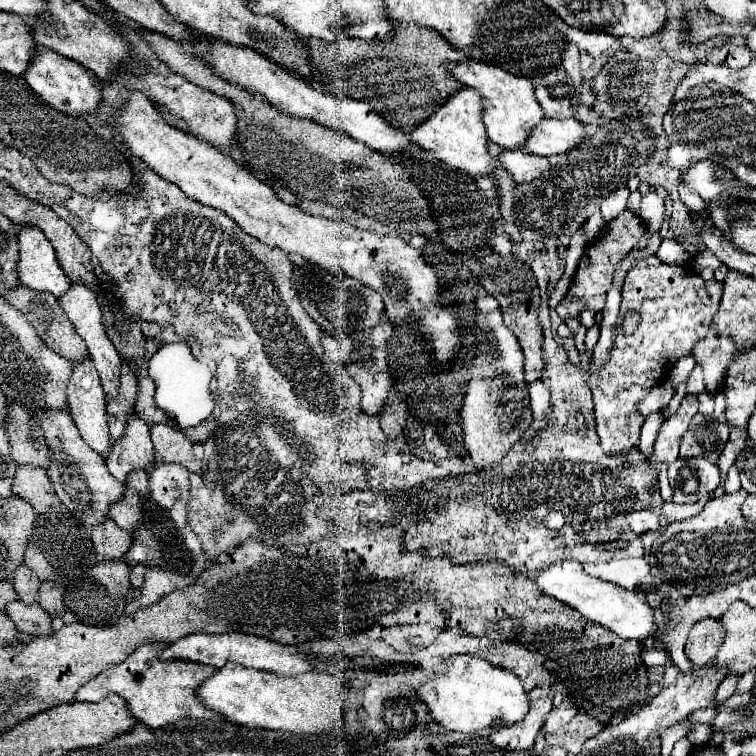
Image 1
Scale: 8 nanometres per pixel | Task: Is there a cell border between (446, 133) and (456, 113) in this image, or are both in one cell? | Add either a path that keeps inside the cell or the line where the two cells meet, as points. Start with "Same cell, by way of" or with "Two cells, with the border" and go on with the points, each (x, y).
Same cell, by way of (449, 123)

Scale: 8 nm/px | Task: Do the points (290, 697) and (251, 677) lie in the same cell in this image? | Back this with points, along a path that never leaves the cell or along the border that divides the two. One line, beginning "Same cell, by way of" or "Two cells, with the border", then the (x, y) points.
Same cell, by way of (269, 696)

